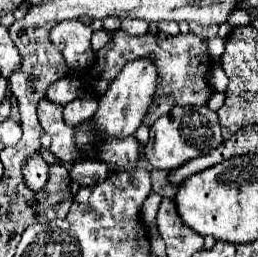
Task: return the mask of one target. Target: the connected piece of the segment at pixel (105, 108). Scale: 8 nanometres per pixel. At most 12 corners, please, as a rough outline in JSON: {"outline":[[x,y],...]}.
{"outline":[[125,64],[99,98],[93,122],[133,136],[153,102],[157,66]]}

